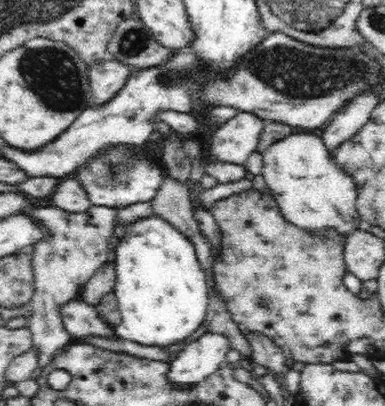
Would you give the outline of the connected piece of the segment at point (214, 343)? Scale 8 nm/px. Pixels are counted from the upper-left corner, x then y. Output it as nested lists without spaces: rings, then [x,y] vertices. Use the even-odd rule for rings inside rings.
[[[207,331],[180,350],[167,378],[175,390],[191,390],[206,380],[225,361],[232,346],[224,334]]]

